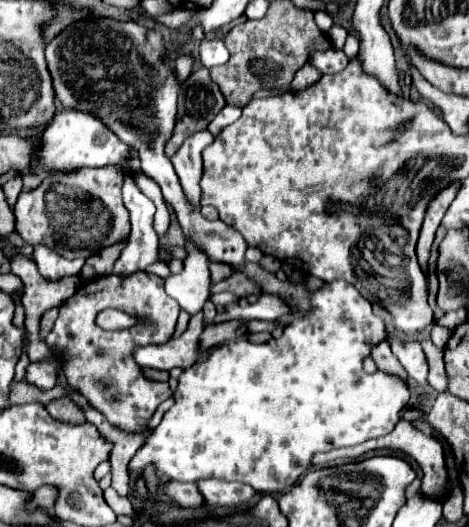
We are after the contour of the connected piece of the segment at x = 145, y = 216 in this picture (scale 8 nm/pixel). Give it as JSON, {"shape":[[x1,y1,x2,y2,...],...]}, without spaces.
{"shape":[[125,176,123,200,125,208,131,214,131,234,125,242,121,256,113,266,113,274,117,276,129,276,159,262,157,234,153,230,153,214,155,214,153,200,143,196,129,176]]}

